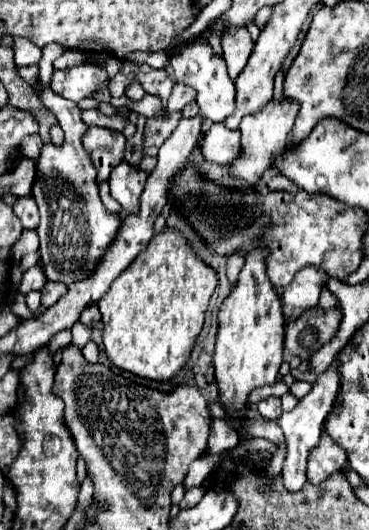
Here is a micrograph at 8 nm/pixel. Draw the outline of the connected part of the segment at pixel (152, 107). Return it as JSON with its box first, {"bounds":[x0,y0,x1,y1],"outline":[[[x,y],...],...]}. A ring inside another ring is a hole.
{"bounds":[126,95,158,117],"outline":[[[146,95],[142,101],[138,101],[138,103],[126,103],[128,105],[128,109],[132,111],[136,111],[136,113],[142,113],[142,115],[146,115],[146,117],[150,117],[150,115],[158,115],[158,103],[156,103],[156,99],[154,97],[150,97],[150,95]]]}

